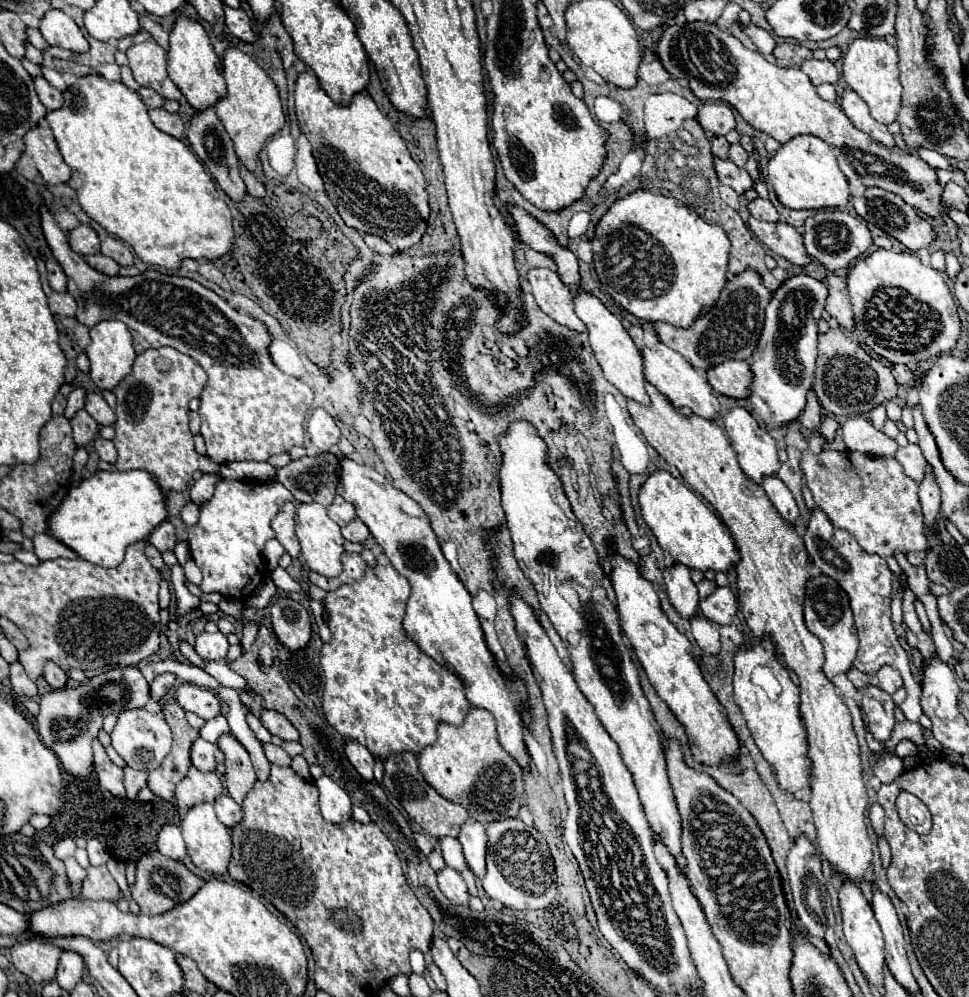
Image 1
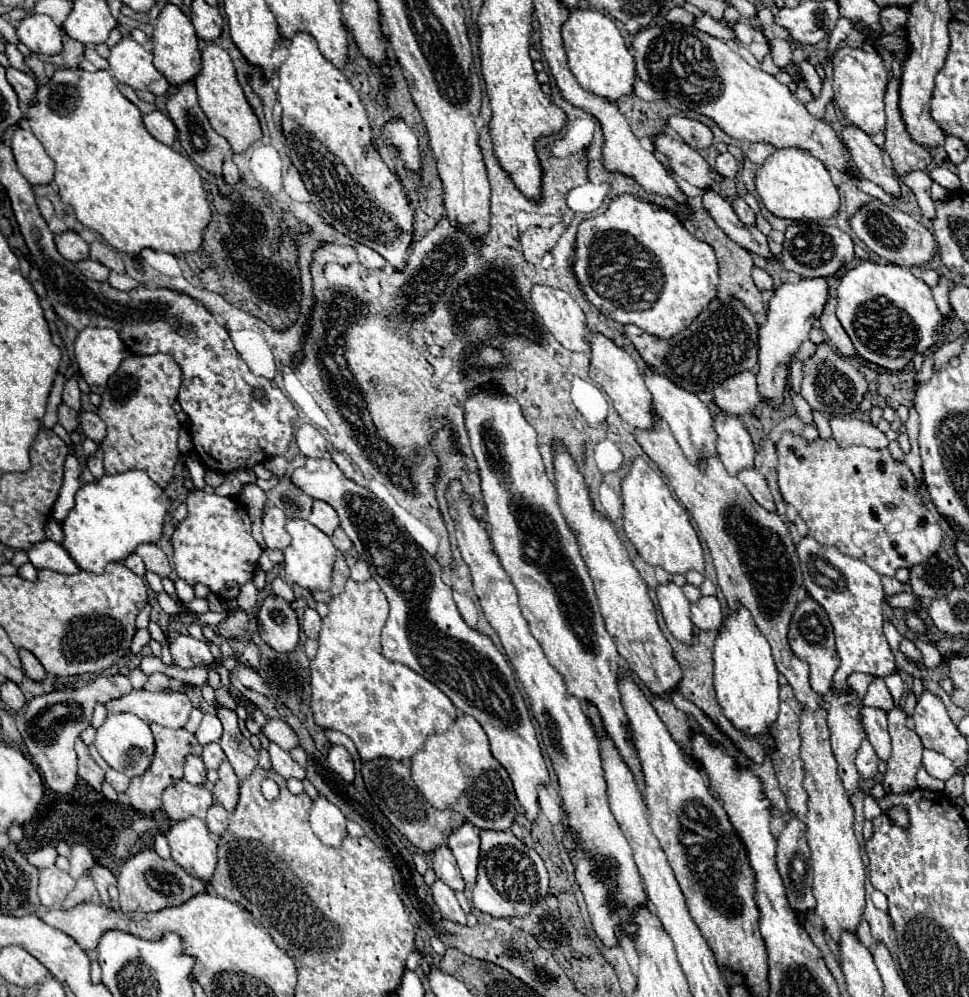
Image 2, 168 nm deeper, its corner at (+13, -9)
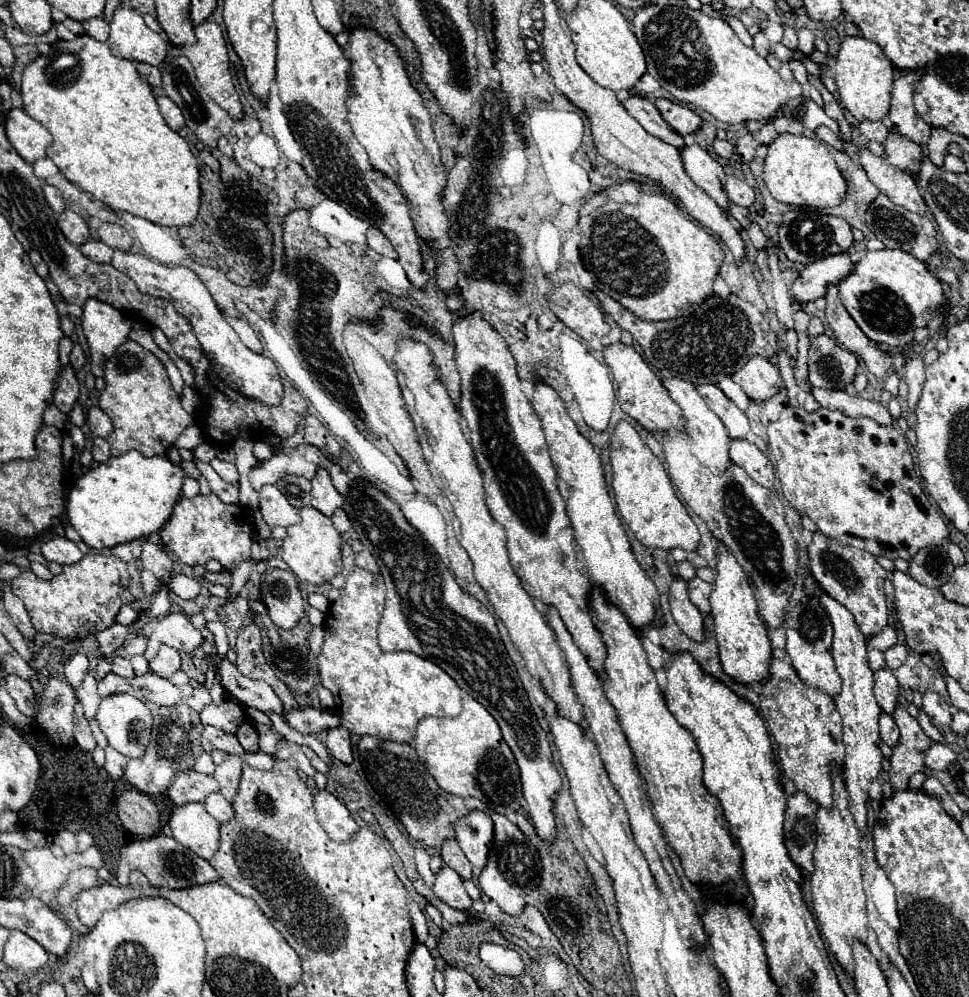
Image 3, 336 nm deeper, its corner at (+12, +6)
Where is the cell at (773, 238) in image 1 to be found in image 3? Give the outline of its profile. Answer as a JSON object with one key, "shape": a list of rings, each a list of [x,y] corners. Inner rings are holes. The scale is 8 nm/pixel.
{"shape":[[[697,144],[685,146],[681,150],[681,156],[691,180],[699,184],[699,188],[703,188],[707,196],[711,196],[721,208],[727,210],[729,200],[727,200],[727,192],[723,192],[723,180],[725,180],[723,166]]]}

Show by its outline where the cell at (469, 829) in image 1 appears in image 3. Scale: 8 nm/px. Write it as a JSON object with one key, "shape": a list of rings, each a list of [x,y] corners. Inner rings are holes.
{"shape":[[[483,810],[469,812],[455,826],[455,838],[465,856],[469,858],[471,866],[477,872],[483,870],[493,838],[493,820]]]}

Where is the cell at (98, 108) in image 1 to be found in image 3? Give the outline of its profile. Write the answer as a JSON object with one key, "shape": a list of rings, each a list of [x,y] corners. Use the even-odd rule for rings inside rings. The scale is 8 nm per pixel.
{"shape":[[[79,34],[75,40],[67,42],[67,40],[59,40],[57,44],[53,44],[51,48],[51,54],[49,56],[39,56],[35,62],[31,62],[25,70],[23,70],[23,84],[21,84],[21,96],[23,96],[23,110],[35,118],[37,122],[41,122],[53,136],[53,144],[49,146],[47,150],[47,156],[57,164],[59,172],[79,184],[87,194],[95,196],[99,202],[105,202],[111,210],[123,210],[123,212],[129,212],[133,216],[139,216],[139,218],[145,218],[149,222],[155,222],[155,224],[161,224],[161,226],[167,226],[167,228],[177,228],[177,226],[187,226],[191,224],[197,214],[199,214],[199,204],[201,204],[201,184],[199,184],[199,164],[197,158],[192,154],[191,148],[186,140],[179,136],[175,130],[171,130],[167,126],[167,122],[163,120],[161,112],[159,112],[159,106],[151,94],[151,86],[137,74],[135,70],[135,64],[131,60],[125,60],[125,58],[117,58],[111,54],[109,46],[105,42],[99,42],[95,38],[91,38],[89,34]]]}

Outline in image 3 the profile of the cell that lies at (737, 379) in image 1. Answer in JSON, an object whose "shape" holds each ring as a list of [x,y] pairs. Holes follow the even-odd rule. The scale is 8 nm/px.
{"shape":[[[753,356],[731,378],[753,400],[767,400],[767,398],[771,398],[779,390],[779,382],[781,382],[779,368],[773,366],[763,356]]]}

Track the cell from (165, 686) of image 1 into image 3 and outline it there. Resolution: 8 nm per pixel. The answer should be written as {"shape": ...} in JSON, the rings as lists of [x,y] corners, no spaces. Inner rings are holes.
{"shape":[[[161,646],[157,656],[149,662],[149,668],[161,678],[171,678],[173,672],[181,670],[181,654],[171,646]]]}

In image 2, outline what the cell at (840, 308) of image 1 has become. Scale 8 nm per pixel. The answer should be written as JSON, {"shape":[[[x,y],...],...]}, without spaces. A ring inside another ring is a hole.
{"shape":[[[830,297],[830,299],[826,301],[826,307],[824,307],[822,317],[820,317],[822,329],[824,329],[824,333],[830,337],[830,341],[836,345],[836,349],[838,349],[842,355],[854,355],[856,349],[854,349],[854,345],[850,343],[850,337],[846,335],[846,331],[844,331],[844,327],[840,325],[840,321],[838,321],[838,317],[836,317],[834,311],[836,311],[836,299]]]}

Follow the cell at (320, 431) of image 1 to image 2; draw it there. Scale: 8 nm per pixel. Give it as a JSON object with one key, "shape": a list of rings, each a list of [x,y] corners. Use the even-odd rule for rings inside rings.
{"shape":[[[302,425],[296,431],[296,443],[298,449],[306,455],[306,457],[326,457],[328,447],[326,447],[326,439],[322,437],[322,433],[314,427],[314,425]]]}

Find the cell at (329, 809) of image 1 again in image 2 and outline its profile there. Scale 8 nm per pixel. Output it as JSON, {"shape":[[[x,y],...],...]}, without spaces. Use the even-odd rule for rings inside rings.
{"shape":[[[318,795],[312,801],[310,827],[318,839],[330,847],[338,847],[346,837],[346,817],[324,795]]]}

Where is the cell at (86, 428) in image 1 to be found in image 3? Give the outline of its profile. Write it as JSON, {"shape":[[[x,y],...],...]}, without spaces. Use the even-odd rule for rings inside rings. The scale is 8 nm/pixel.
{"shape":[[[65,366],[65,368],[61,370],[61,376],[59,376],[59,380],[57,380],[57,388],[55,388],[55,392],[53,392],[53,404],[55,404],[61,412],[69,414],[77,398],[79,398],[79,382],[77,382],[75,370],[73,370],[71,366]]]}

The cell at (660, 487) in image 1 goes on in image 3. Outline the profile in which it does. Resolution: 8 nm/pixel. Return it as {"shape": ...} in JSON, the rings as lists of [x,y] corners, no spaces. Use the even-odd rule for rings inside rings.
{"shape":[[[619,422],[611,434],[611,450],[609,450],[611,466],[613,466],[613,492],[619,514],[623,516],[629,530],[635,538],[651,548],[673,550],[683,548],[687,552],[695,552],[699,546],[699,530],[685,506],[675,494],[671,478],[661,464],[661,460],[647,448],[637,430],[629,422]]]}

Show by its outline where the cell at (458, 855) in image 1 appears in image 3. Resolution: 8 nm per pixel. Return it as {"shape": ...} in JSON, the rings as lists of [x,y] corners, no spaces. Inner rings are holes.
{"shape":[[[445,840],[445,844],[441,846],[441,858],[443,862],[453,868],[461,878],[471,878],[471,864],[467,860],[467,856],[463,854],[463,850],[459,848],[457,840]]]}

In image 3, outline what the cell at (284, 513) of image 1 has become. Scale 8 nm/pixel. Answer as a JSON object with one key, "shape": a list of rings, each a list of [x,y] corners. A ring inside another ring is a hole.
{"shape":[[[263,486],[261,492],[261,514],[269,528],[273,526],[293,526],[299,524],[299,512],[289,504],[289,500],[279,492],[277,486]]]}

